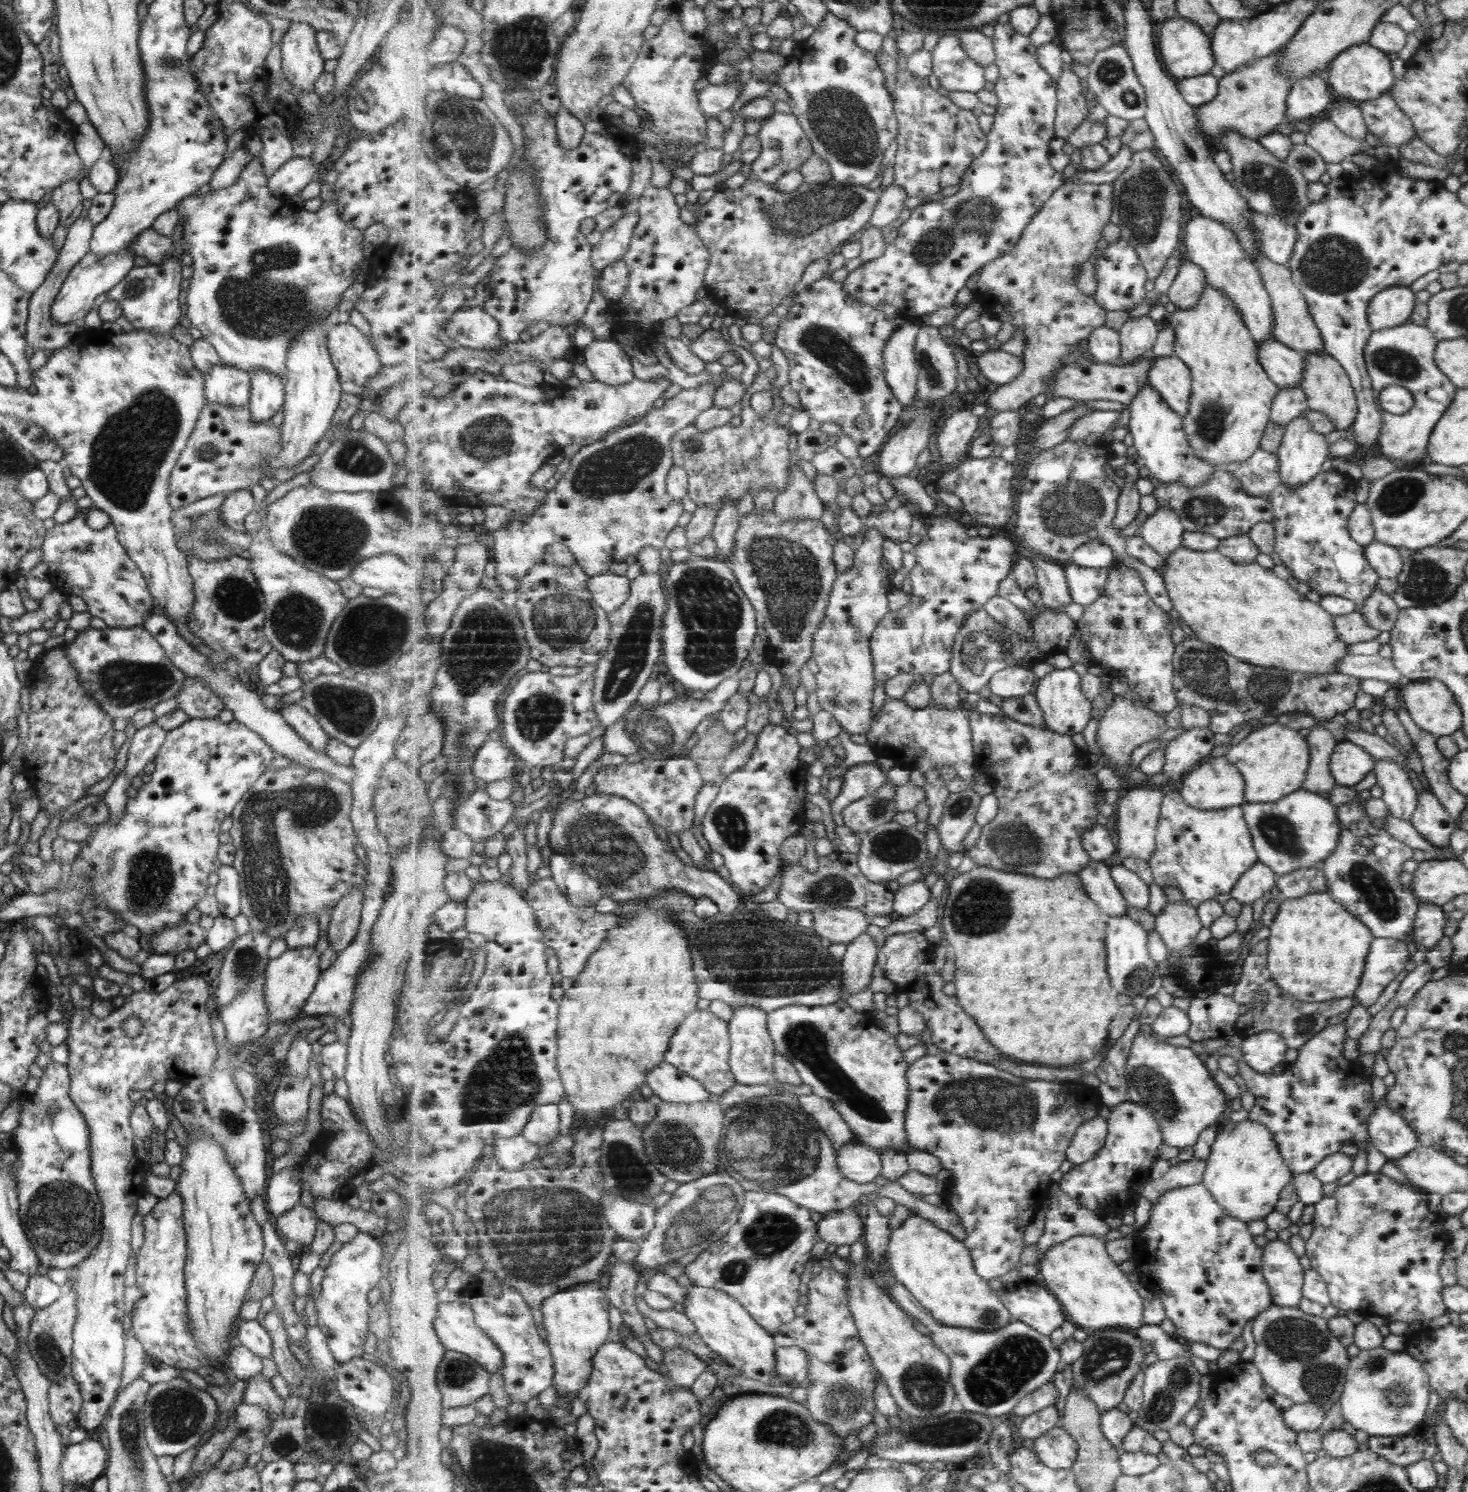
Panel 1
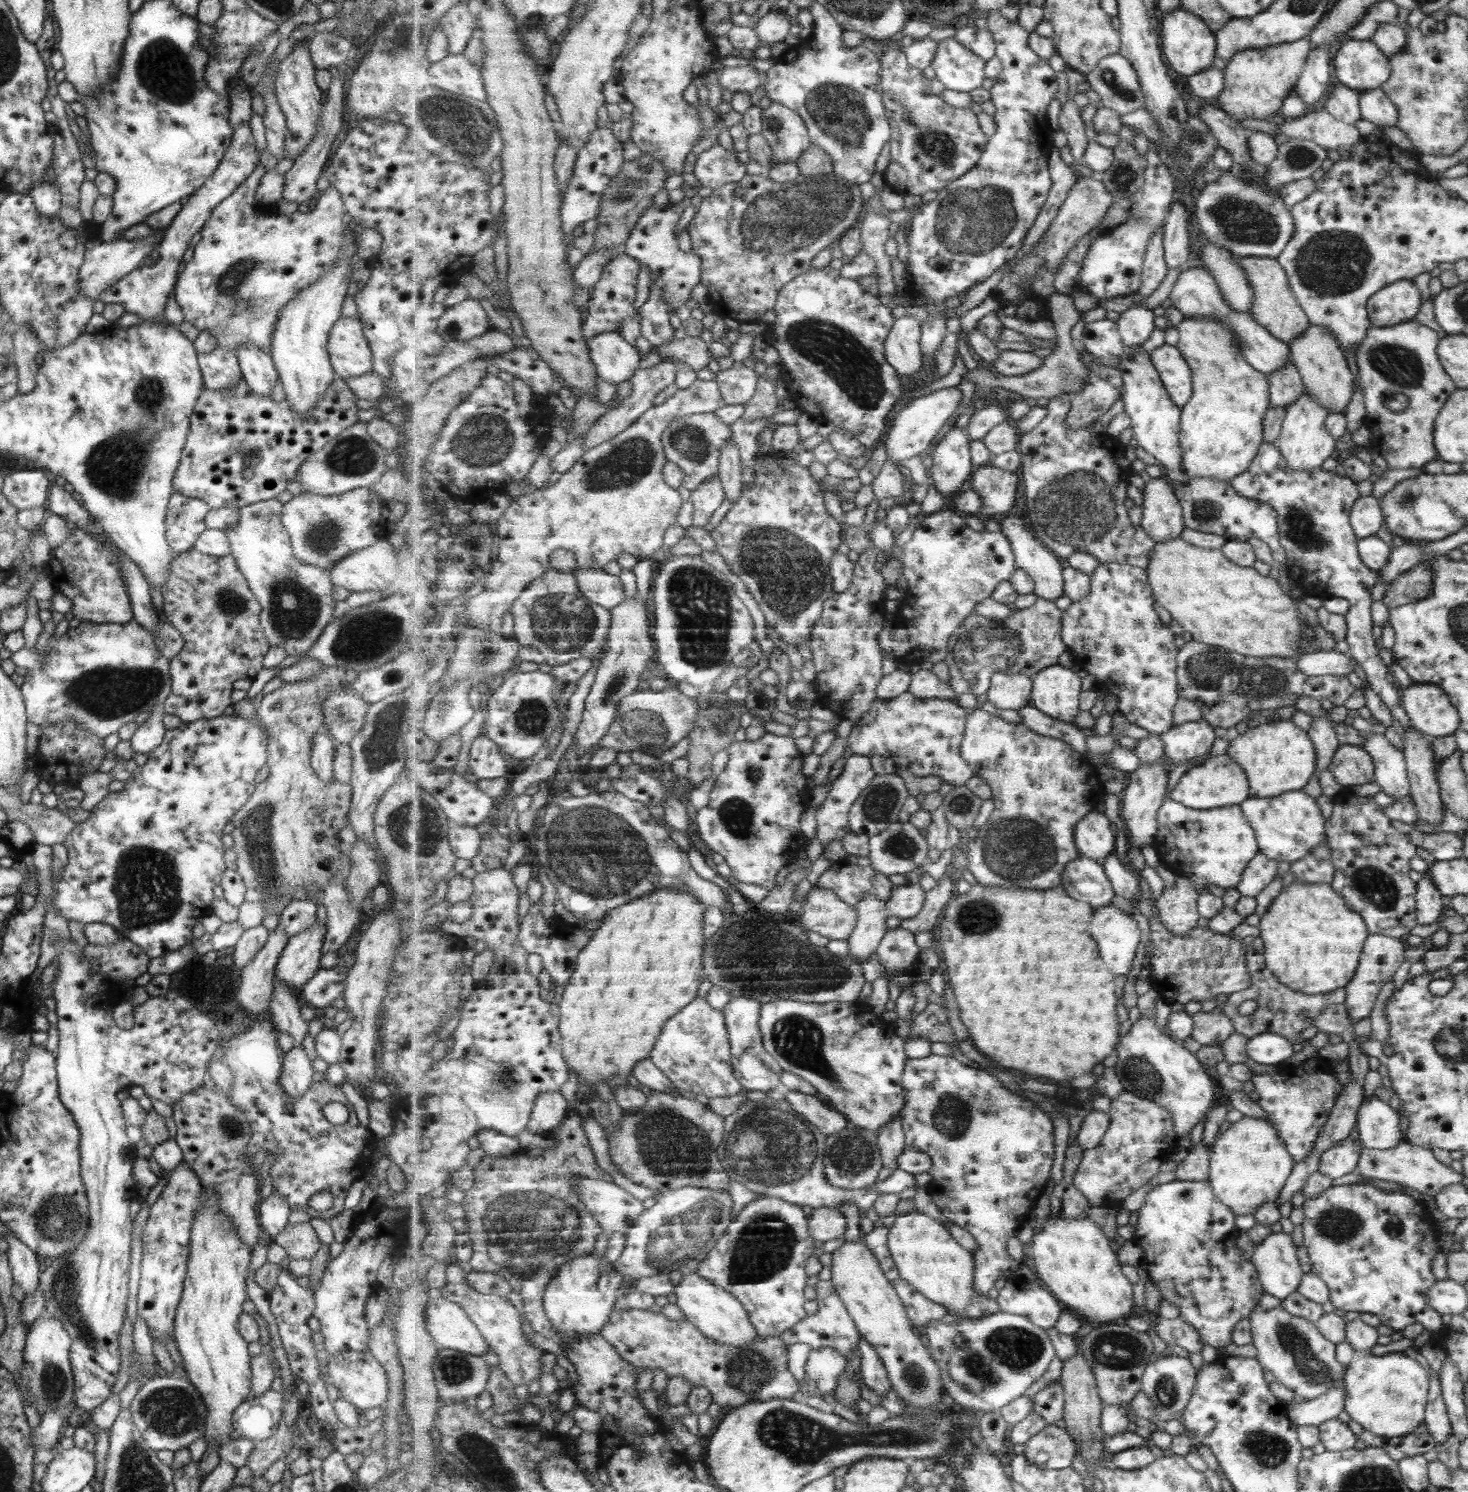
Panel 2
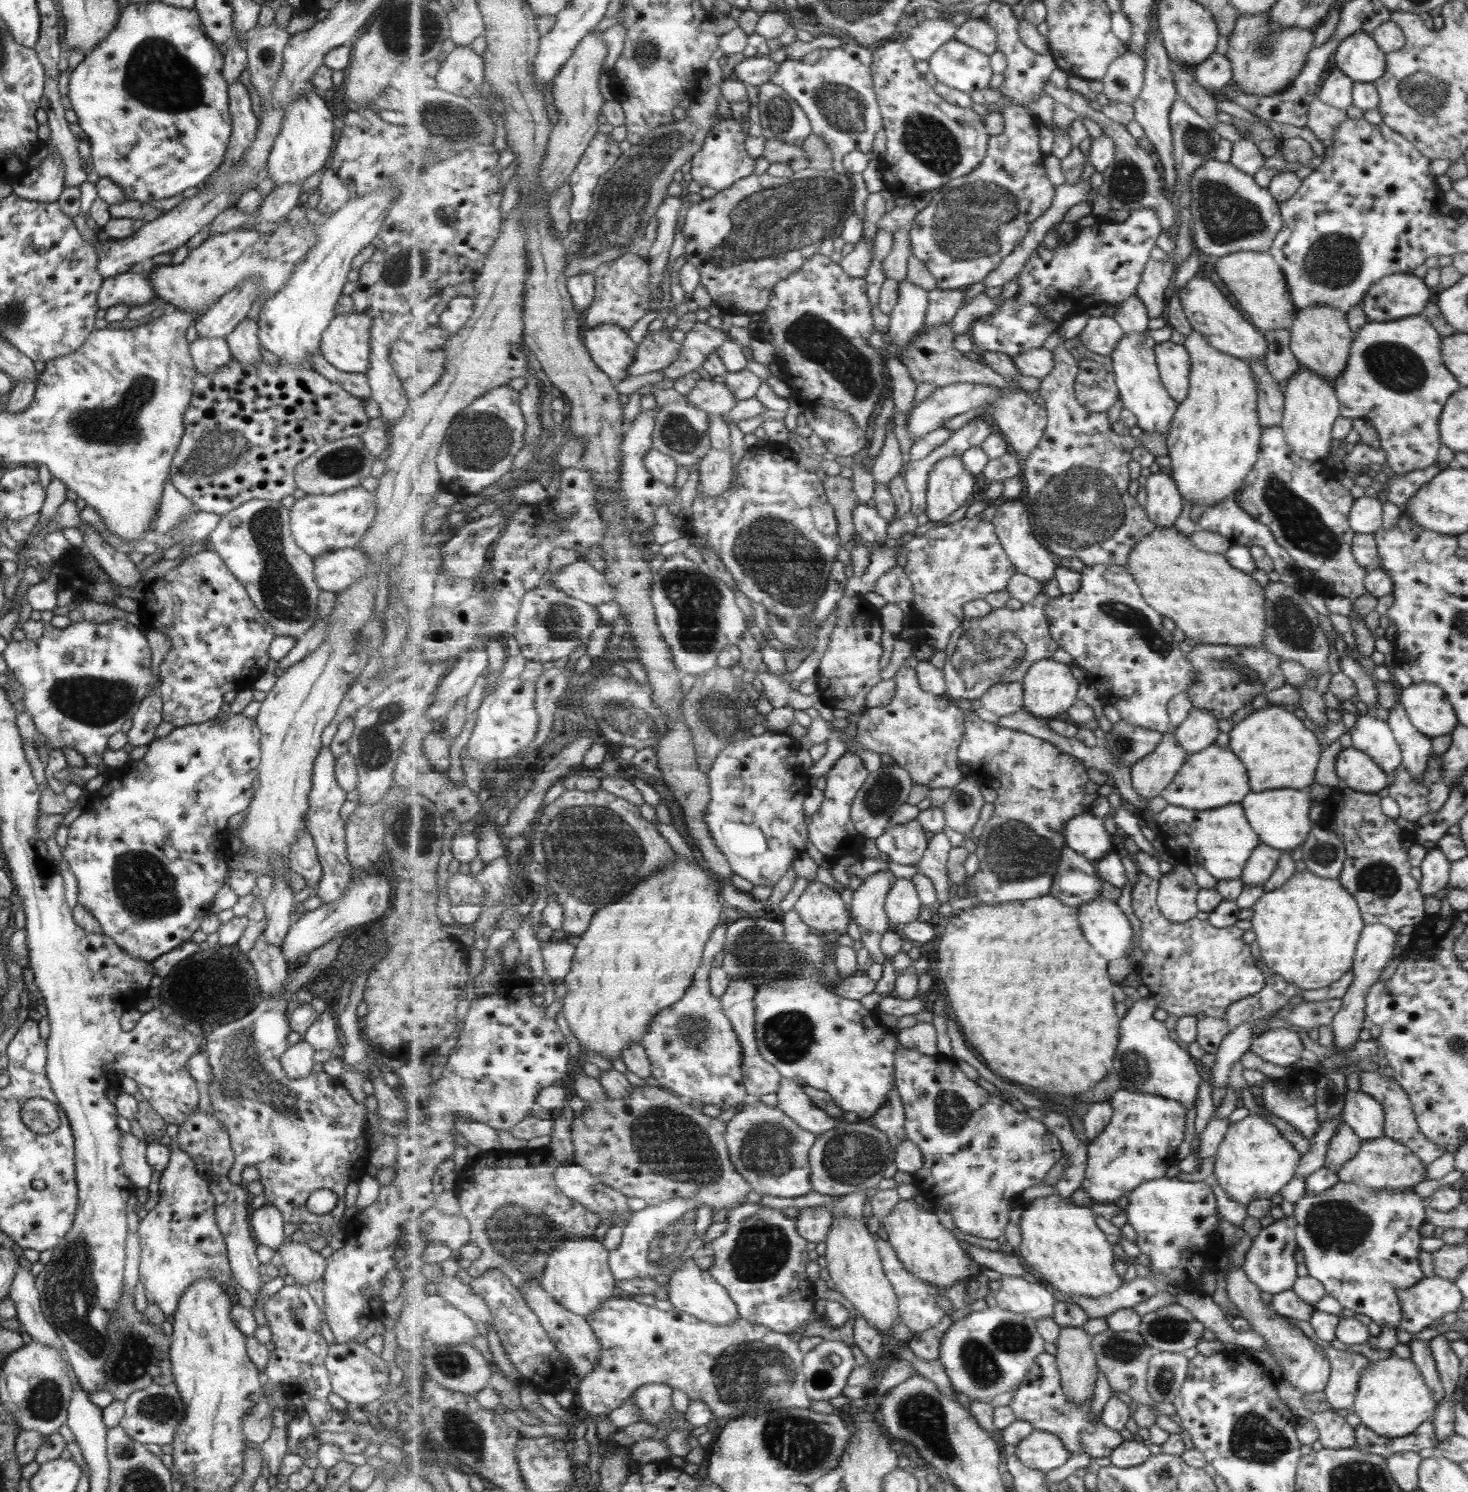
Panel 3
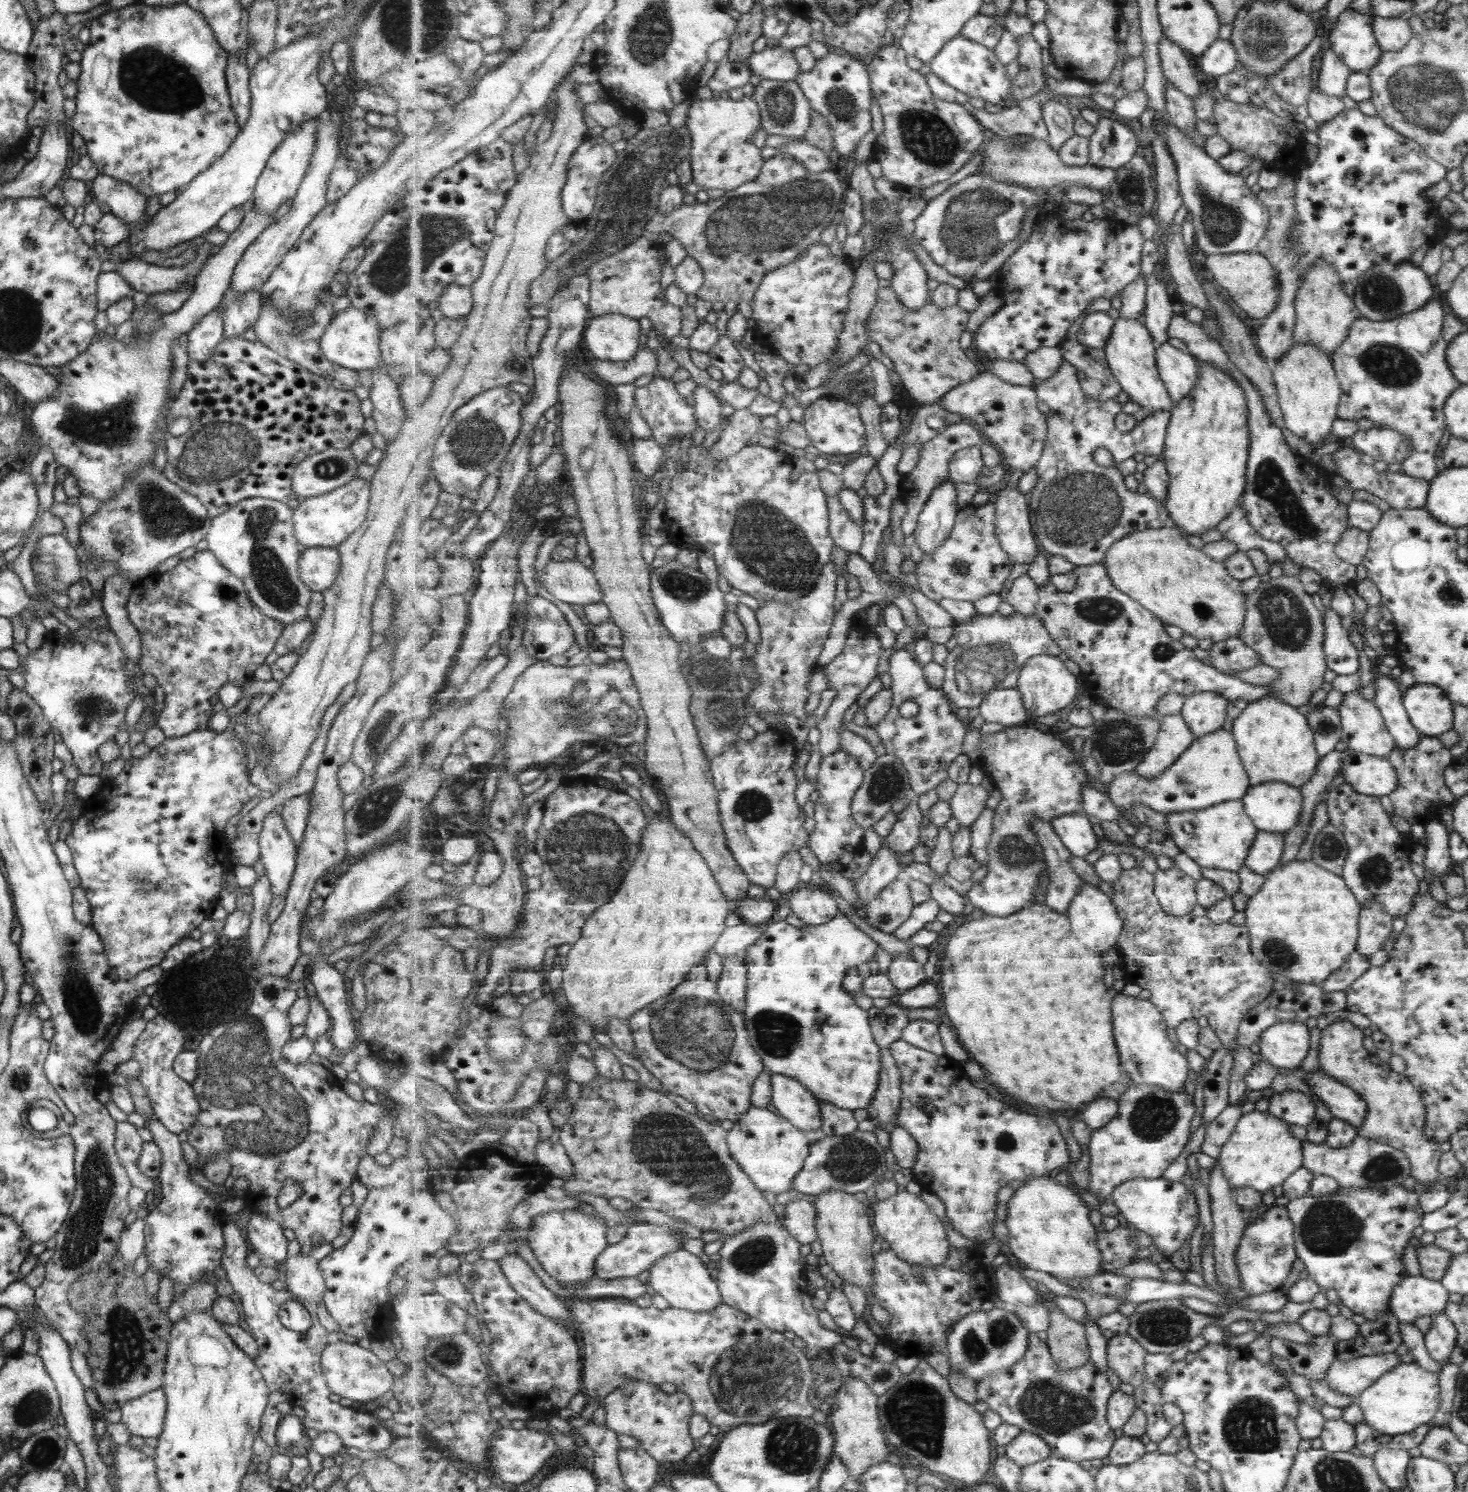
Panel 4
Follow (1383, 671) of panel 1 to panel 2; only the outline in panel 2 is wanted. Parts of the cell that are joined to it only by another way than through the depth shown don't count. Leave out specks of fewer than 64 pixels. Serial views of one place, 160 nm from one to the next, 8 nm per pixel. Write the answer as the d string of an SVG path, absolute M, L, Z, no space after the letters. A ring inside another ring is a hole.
M1315 650L1312 653L1299 655L1295 661L1296 667L1305 676L1346 675L1356 665L1356 662L1350 656L1335 650Z

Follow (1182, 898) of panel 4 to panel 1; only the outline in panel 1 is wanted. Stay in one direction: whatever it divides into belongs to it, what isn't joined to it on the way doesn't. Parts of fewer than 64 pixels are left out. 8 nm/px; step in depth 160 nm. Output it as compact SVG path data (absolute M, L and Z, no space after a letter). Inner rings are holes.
M1187 899L1169 901L1156 916L1155 930L1163 937L1171 952L1180 952L1197 938L1201 930L1198 908Z

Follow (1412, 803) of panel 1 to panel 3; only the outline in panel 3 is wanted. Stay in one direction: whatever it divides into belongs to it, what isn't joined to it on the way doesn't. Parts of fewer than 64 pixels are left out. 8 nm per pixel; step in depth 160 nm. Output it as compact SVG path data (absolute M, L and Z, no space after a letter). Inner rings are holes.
M1369 714L1356 715L1357 722L1349 729L1351 747L1369 756L1385 776L1393 780L1395 770L1401 765L1401 754L1391 729L1385 721Z

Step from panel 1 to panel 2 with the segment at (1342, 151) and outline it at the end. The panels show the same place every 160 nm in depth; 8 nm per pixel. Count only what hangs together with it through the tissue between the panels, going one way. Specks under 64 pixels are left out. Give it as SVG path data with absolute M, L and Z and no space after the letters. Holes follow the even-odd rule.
M1323 108L1307 111L1301 118L1281 123L1278 126L1278 134L1297 140L1310 140L1326 151L1337 151L1340 147L1348 150L1361 140L1353 125L1333 118Z

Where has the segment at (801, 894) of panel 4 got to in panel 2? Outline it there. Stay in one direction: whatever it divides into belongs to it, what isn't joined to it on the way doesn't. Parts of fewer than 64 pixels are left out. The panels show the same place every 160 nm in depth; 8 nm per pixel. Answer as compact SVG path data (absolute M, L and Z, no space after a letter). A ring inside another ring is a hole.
M814 886L802 907L800 925L827 939L847 941L856 929L856 907L841 900L835 892Z

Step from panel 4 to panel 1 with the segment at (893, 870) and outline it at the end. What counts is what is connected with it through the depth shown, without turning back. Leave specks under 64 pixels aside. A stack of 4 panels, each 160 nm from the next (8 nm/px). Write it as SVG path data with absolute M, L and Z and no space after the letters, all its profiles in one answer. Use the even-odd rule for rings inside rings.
M866 931L860 934L855 941L848 944L845 956L841 960L841 968L844 970L843 997L840 997L841 1001L846 1000L851 994L857 994L869 988L871 978L873 978L873 970L875 970L875 965L878 964L878 953L877 942Z

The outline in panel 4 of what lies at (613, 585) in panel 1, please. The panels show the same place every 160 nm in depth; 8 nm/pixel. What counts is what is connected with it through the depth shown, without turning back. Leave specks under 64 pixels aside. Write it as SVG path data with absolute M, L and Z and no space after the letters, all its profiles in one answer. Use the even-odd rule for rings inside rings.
M551 558L543 568L541 576L544 588L558 600L567 604L595 604L601 603L603 591L595 576L592 566L584 566L576 560L556 561Z

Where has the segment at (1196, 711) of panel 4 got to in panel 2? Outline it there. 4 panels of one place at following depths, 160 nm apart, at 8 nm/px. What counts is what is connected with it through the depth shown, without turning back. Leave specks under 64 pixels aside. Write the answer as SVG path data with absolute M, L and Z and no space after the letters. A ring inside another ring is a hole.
M1205 720L1175 725L1160 736L1166 756L1173 765L1183 764L1192 758L1203 756L1213 742L1213 728Z

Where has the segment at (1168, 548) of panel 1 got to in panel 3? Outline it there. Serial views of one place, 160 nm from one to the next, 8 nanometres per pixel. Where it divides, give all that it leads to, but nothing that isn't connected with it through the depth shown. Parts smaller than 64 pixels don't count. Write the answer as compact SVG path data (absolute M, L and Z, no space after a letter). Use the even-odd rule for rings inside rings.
M1151 473L1145 488L1148 490L1147 514L1162 529L1172 529L1188 508L1172 474Z

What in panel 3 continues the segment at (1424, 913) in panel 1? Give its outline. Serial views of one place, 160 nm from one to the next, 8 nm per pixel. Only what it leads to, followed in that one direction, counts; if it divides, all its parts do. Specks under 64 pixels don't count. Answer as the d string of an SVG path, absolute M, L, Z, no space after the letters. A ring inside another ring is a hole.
M1435 847L1426 852L1425 858L1418 866L1421 872L1418 887L1423 898L1434 896L1437 890L1447 889L1449 862Z

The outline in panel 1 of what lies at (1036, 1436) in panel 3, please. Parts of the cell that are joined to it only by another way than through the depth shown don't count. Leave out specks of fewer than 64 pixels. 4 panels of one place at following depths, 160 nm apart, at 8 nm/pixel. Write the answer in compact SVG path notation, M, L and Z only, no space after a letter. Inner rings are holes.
M1055 1426L1034 1439L1032 1449L1041 1462L1054 1470L1072 1470L1078 1457L1078 1442L1062 1426Z

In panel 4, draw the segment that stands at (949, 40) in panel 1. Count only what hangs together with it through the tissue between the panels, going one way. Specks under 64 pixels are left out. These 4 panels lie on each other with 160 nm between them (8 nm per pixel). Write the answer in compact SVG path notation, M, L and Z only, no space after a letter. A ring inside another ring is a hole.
M962 35L957 36L941 49L929 66L939 78L970 97L982 98L997 106L1008 106L1011 102L1011 78L996 51L988 46L973 42Z

